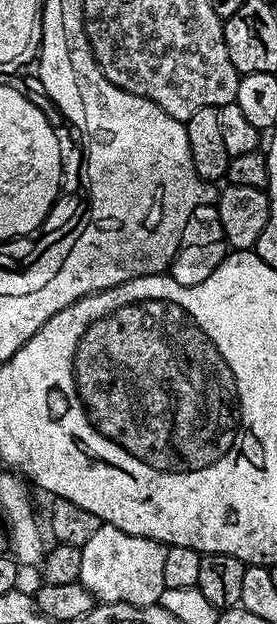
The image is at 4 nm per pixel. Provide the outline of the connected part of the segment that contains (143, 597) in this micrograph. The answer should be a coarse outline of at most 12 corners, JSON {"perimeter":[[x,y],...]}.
{"perimeter":[[100,524],[79,584],[96,602],[153,605],[167,546]]}

